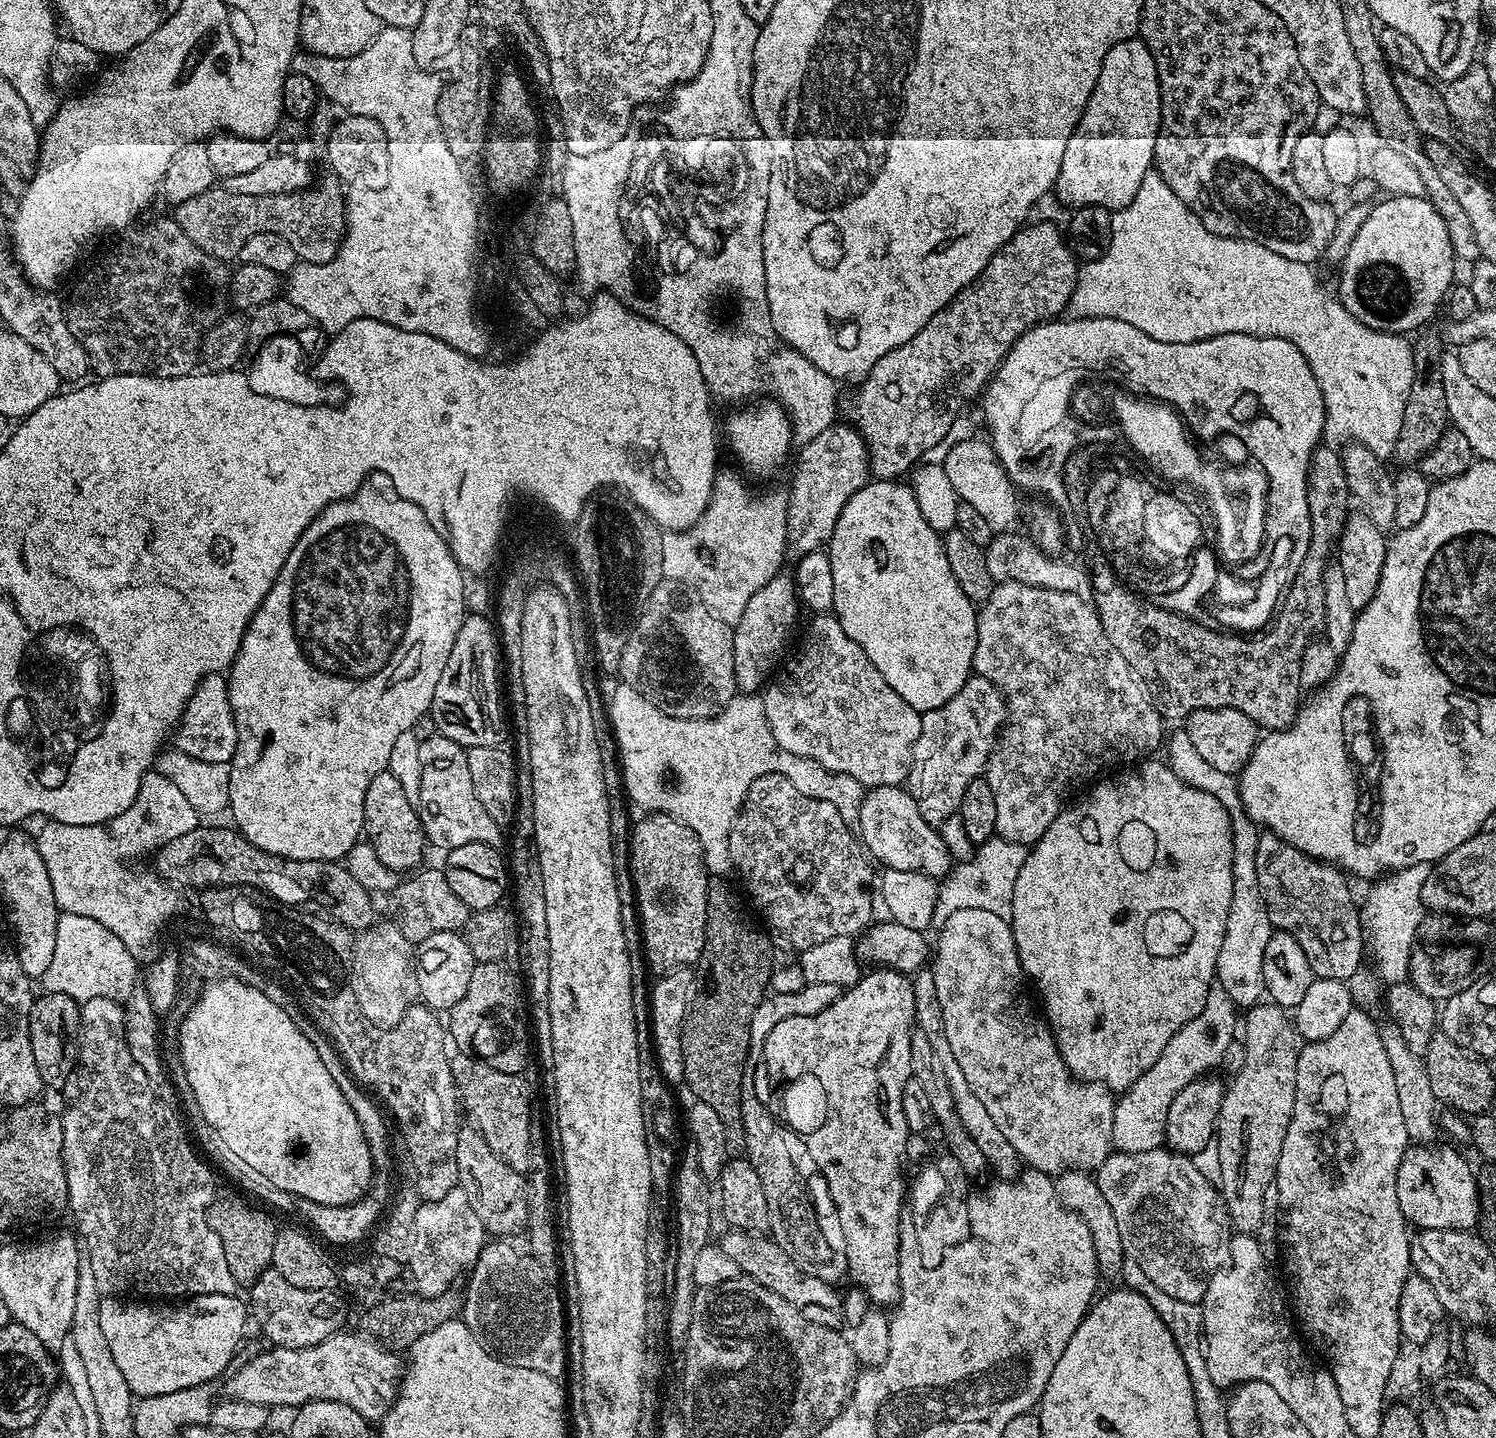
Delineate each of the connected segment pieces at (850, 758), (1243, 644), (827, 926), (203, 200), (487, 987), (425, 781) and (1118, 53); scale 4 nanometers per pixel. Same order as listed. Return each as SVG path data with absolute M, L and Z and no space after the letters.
M816 614L811 619L808 629L804 632L804 637L800 640L800 645L796 648L796 653L794 653L795 648L791 653L791 656L793 655L792 661L790 661L790 656L787 663L783 665L783 668L785 667L784 672L783 668L777 671L762 692L764 709L766 710L766 722L774 734L774 742L778 746L782 746L782 750L786 750L790 754L798 754L802 758L810 758L814 762L826 766L826 770L837 772L838 774L850 774L850 778L858 778L858 782L863 784L865 789L903 785L907 781L908 770L912 767L912 747L916 745L916 739L920 733L921 713L915 712L910 706L910 702L906 702L906 698L901 698L895 692L894 686L890 686L890 682L886 682L886 678L882 678L882 674L878 674L878 666L874 666L874 662L870 662L870 658L866 658L862 646L858 646L858 642L854 642L854 638L850 638L845 634L835 615Z
M1320 446L1312 453L1308 467L1310 546L1280 602L1280 611L1270 627L1259 634L1217 630L1195 618L1157 608L1133 589L1132 593L1117 571L1104 568L1104 561L1098 555L1089 559L1086 571L1092 581L1090 600L1102 622L1102 630L1106 630L1110 642L1114 642L1114 650L1126 658L1165 721L1180 722L1194 710L1207 708L1242 710L1246 718L1264 730L1283 730L1295 718L1296 709L1302 703L1302 652L1323 629L1326 614L1324 571L1330 564L1328 555L1331 552L1333 555L1350 511L1344 461L1341 453L1332 448L1335 447Z
M766 774L750 786L730 830L728 853L735 875L744 879L743 891L752 895L757 910L768 923L766 935L773 949L799 954L810 950L810 946L818 946L818 942L830 942L830 938L859 937L873 923L873 865L861 841L830 802L806 798L782 774Z
M325 174L321 180L319 177L311 188L303 188L300 192L262 198L250 198L250 194L230 194L223 186L214 186L210 191L198 194L198 198L190 198L175 205L174 212L176 223L182 226L186 238L190 238L194 246L225 262L235 261L242 246L246 246L246 241L254 238L254 234L279 234L281 238L286 238L286 242L290 242L290 246L294 246L297 261L305 264L329 264L338 254L348 226L346 192L340 181L331 174Z
M495 960L494 962L486 962L485 964L476 964L474 966L474 974L470 974L470 982L466 986L466 994L462 994L462 1002L458 1002L446 1016L446 1028L450 1033L450 1040L459 1051L467 1052L470 1056L477 1056L482 1062L486 1062L490 1066L494 1066L494 1070L502 1070L503 1072L514 1072L517 1074L523 1073L524 1067L528 1064L528 1042L530 1046L530 1017L529 1005L526 1003L526 988L522 983L521 977L515 976L510 969L507 968L507 963Z
M442 735L421 740L418 758L422 758L422 790L418 801L420 821L429 845L449 850L467 843L499 845L502 825L486 814L486 806L474 794L468 754L458 742Z
M1139 38L1110 46L1110 54L1106 54L1102 62L1098 82L1090 94L1090 102L1086 102L1086 110L1074 134L1070 134L1070 142L1066 142L1066 154L1062 154L1062 170L1058 170L1054 189L1056 197L1072 210L1086 206L1119 210L1130 206L1130 202L1134 202L1134 194L1138 194L1138 186L1142 186L1142 178L1146 178L1153 167L1154 146L1159 129L1160 83L1150 50Z

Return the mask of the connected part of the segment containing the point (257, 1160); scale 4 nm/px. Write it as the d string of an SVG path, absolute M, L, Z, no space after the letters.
M216 978L213 979L213 984L208 984L200 992L200 997L192 1004L192 1009L188 1012L188 1017L180 1024L180 1056L178 1056L179 1063L184 1065L184 1073L186 1078L190 1078L190 1090L194 1090L194 1098L198 1102L198 1110L202 1110L202 1118L206 1118L206 1122L210 1122L210 1126L214 1126L214 1130L218 1134L218 1138L222 1138L222 1142L226 1142L226 1150L238 1154L238 1158L244 1163L245 1168L252 1168L258 1174L262 1174L262 1178L266 1178L268 1183L276 1187L277 1193L284 1194L289 1192L292 1198L301 1196L310 1202L318 1202L326 1206L346 1206L353 1204L358 1198L362 1198L365 1192L372 1184L372 1159L370 1158L370 1146L366 1142L366 1134L362 1134L362 1126L358 1126L358 1118L354 1114L354 1110L350 1110L350 1102L346 1102L346 1094L342 1094L342 1090L338 1090L338 1082L334 1082L334 1078L330 1078L330 1070L326 1070L326 1066L322 1066L322 1058L318 1058L318 1050L314 1050L314 1042L310 1042L310 1038L306 1038L306 1034L302 1034L291 1020L289 1014L282 1010L281 1006L276 1006L274 1002L270 1002L270 998L256 989L254 986L248 985L244 981L231 978Z

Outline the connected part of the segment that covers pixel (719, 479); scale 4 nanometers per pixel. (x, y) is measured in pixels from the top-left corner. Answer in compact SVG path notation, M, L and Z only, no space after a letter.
M721 467L716 473L716 480L712 483L712 497L708 499L708 505L704 513L698 518L698 522L691 528L685 528L682 532L668 532L664 536L662 542L662 562L664 563L664 575L669 580L677 580L686 586L690 586L702 598L702 602L706 602L706 606L712 611L722 622L726 622L729 626L734 626L742 618L742 610L746 610L746 602L750 602L750 598L754 598L754 594L758 590L762 590L762 586L766 586L766 582L770 582L770 578L781 575L784 562L786 563L787 546L787 504L788 493L781 492L760 492L757 496L752 496L752 492L748 489L748 484L735 472L732 468Z

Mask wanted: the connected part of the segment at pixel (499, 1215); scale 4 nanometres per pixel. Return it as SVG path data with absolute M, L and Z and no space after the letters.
M464 1126L460 1129L457 1138L457 1168L459 1176L458 1187L463 1190L466 1198L469 1199L472 1212L478 1214L478 1218L482 1218L482 1226L485 1233L491 1234L496 1238L512 1238L515 1232L523 1233L525 1231L525 1224L527 1222L525 1173L515 1172L510 1166L506 1166L506 1162L502 1162L496 1157L494 1150L490 1150L490 1146L486 1146L482 1134L476 1131L475 1127Z

